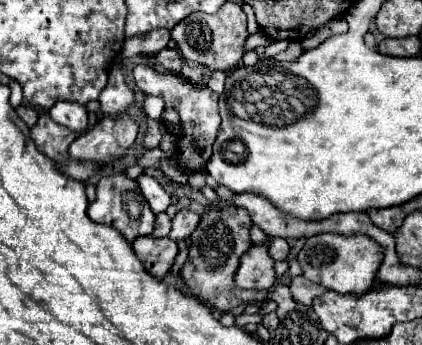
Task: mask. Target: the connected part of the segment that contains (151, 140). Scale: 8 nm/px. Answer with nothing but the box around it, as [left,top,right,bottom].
[144,116,166,150]

